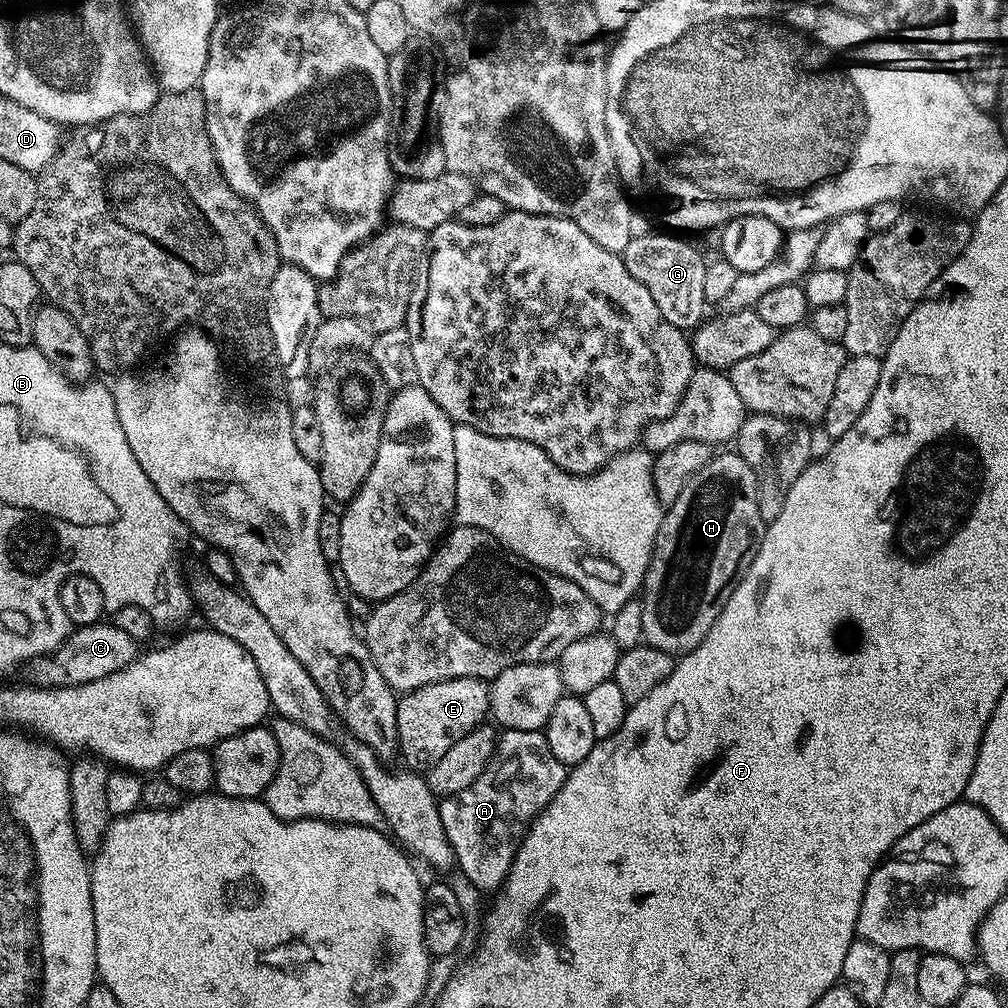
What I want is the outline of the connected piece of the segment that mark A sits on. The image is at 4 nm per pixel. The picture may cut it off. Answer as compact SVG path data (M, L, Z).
M506 728L499 733L496 748L477 780L461 793L439 801L442 826L456 855L456 864L478 891L495 893L503 885L529 826L541 810L551 802L554 794L562 790L568 774L569 769L565 764L558 762L558 758L550 754L550 746L543 731Z

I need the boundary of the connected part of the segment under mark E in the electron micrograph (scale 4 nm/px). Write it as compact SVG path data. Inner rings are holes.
M458 678L403 693L396 701L399 759L404 759L409 769L421 774L427 772L450 746L485 723L490 712L488 689L483 680Z

